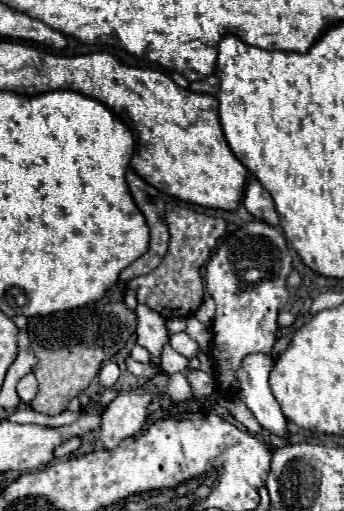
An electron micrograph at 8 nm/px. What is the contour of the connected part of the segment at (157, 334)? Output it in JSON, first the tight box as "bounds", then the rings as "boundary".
{"bounds":[136,304,168,362],"boundary":[[[138,304],[136,314],[138,314],[138,330],[136,330],[138,344],[152,354],[152,362],[158,362],[162,346],[168,340],[164,318],[144,304]]]}

